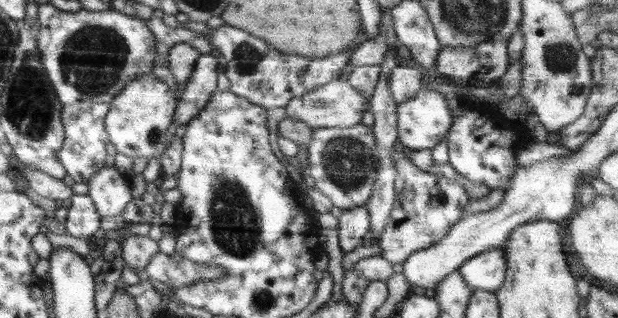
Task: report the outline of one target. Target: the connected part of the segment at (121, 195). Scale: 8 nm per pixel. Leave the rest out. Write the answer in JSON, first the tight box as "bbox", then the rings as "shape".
{"bbox":[87,166,133,216],"shape":[[[104,166],[100,171],[97,171],[97,174],[89,179],[87,187],[87,195],[93,200],[100,216],[122,214],[127,204],[133,199],[129,176],[122,175],[114,167]]]}

